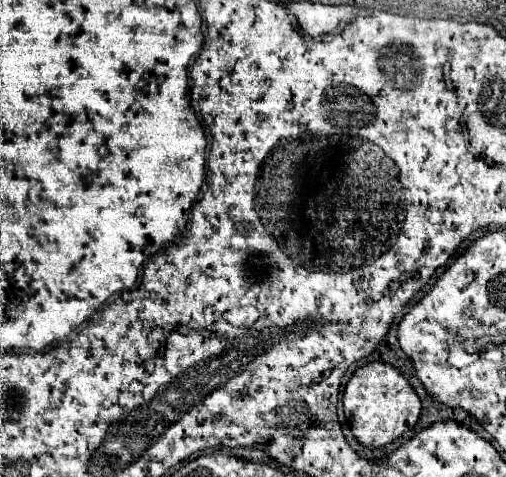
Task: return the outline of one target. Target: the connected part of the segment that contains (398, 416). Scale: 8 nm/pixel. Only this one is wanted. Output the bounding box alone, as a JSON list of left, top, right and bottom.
[344,363,420,449]

